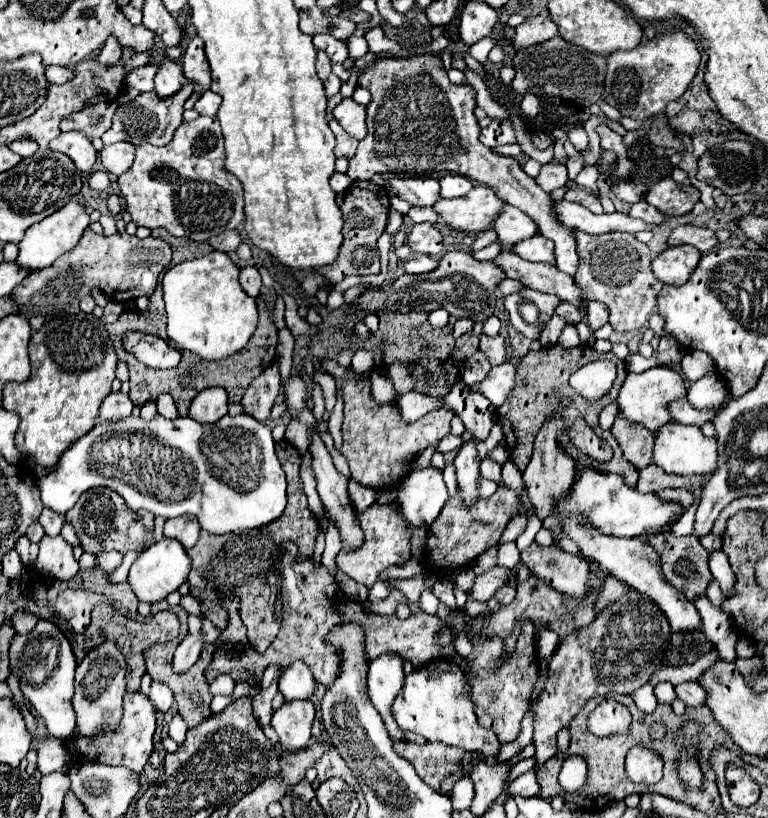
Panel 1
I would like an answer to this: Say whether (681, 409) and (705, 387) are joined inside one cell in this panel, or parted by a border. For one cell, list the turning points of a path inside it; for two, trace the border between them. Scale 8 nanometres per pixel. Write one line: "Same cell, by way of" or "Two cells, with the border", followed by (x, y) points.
Two cells, with the border (687, 399), (692, 403), (692, 406), (694, 408), (700, 410), (719, 410)

